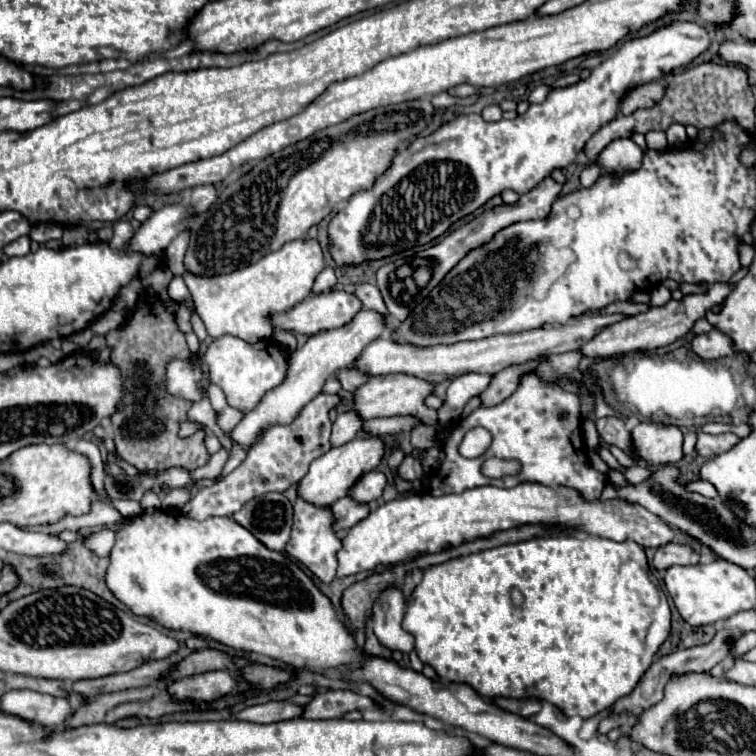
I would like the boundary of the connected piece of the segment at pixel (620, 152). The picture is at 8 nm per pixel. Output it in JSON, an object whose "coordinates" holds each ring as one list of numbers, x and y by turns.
{"coordinates":[[620,138,606,146,602,156,598,158,598,164,602,164,604,172,608,174,622,174,640,168,642,154,642,148,638,148,630,138]]}

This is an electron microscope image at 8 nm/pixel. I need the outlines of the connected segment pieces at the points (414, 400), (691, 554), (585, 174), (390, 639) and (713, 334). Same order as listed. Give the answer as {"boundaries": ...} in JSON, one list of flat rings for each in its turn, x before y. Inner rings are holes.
{"boundaries":[[[382,374,382,376,372,376,364,386,360,386,354,394,354,410,364,420,370,418,384,418,384,416,406,416,412,414,416,416,422,424,438,424,438,414,430,410,424,400,434,392,436,384,430,384,426,380,418,380,416,376,406,376,406,374]],[[668,542,666,546,660,546,656,550,652,562,654,562,656,570,666,570,666,568,670,568,674,564,690,566,690,564,698,564,700,562,700,554,696,554,690,546]],[[590,162,584,170,582,170,582,174,580,174,580,184,584,186,584,188,588,188,588,186,592,186,594,182,596,182,596,178,598,178,598,164,596,162]],[[400,588,384,590,372,608,372,630,388,650,410,652,414,648,414,636,402,628,404,608,406,600]],[[716,328,702,336,694,336,690,342,690,348,702,360,716,360,716,358,734,354,734,346,730,344,730,338,722,332,718,332]]]}

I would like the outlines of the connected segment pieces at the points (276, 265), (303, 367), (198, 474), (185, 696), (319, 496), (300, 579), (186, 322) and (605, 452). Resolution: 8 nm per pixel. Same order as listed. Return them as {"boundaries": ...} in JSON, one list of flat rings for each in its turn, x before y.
{"boundaries":[[[294,240,284,244,278,252,264,256,256,264,234,270,232,274,200,278,186,272,184,282,192,294,196,314,212,338,230,334,246,340,248,344,256,344,272,336,272,314,282,314,310,296,314,278,322,268,324,256,318,242]],[[362,310,350,324,336,328,336,330,326,330,326,332,318,332,314,336,308,338,308,342,298,348,296,352,292,352,288,356,288,370,286,370,286,378,280,386,276,386,274,390,266,392,266,396,260,400,260,404,248,412,242,422,234,428,232,438,250,448,254,444,260,442,262,434,272,428,272,426,286,426,290,422,296,420,298,412,302,412,302,408,322,392,324,382,336,374,336,370,340,368,348,368,364,350,364,346,368,346,372,340,376,340,378,336,382,336,386,332,384,320,378,312,370,312,370,310]],[[226,448,218,450,216,454,212,454,206,466,194,470,194,482,200,480,200,478,216,478,216,476,220,476,226,460,228,460,228,450,226,450]],[[202,672,198,676,178,680,168,686,170,694,176,700,196,700,196,702,210,702,216,698,230,696,234,692,234,678,224,672]],[[360,432,352,442,332,448,330,452,326,452,324,456,316,458,310,464,308,474,298,482,298,496,310,504,314,504,316,508,326,508,330,504,334,504,334,500,340,500,344,496,348,496,348,490,354,486,354,482,374,470,380,464,380,458,384,454,384,442,376,436,364,436,364,432]],[[156,510,154,514,140,514,134,516,130,520,130,524,126,524,118,534,116,534,116,544,112,548,110,554,110,566,106,572,106,586,110,588,110,592,122,602,126,604,136,616,146,616,152,618,154,622,158,622,164,628,170,630,182,630,182,632,190,632,196,636,206,636,212,640,222,642,228,648,236,648,236,650,244,650,244,652,256,652,256,654,264,654,276,660,286,662,292,668,320,668,320,670,328,670,328,668,338,668,342,670,348,664,354,664,358,648,354,642,354,636,350,634,350,630,346,628,344,622,340,622,336,618,336,612,330,604,330,600,314,586,314,582,306,576,306,572,298,566,296,560,290,560,290,556,268,550,262,542,258,542,246,528,242,528,238,522,234,522,232,518,224,516,224,518,206,518,204,522,198,520,190,520,188,516,180,514,180,512,162,512]],[[180,302,180,304,178,304,178,310,176,310,176,326,178,326,178,330,180,330,182,334,192,332,190,316,192,316,192,308,190,308,186,302]],[[602,444,602,446,600,446,598,454,602,456,602,460,604,460,604,462,606,462,610,468,614,468,614,470,620,470,620,472,624,472,624,470,626,470,626,468,624,468,624,466,622,466,622,464,620,464,620,462,618,462,618,460,616,460,612,454,610,454,610,450,606,448,606,444]]]}

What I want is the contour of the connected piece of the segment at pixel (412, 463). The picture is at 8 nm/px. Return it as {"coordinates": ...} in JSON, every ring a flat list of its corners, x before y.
{"coordinates":[[406,456,402,460,402,464,398,466,396,470,396,476,400,480,406,480,406,482,412,482,412,480,418,480,422,476,422,466,420,466,420,460,418,458,412,458,412,456]]}

